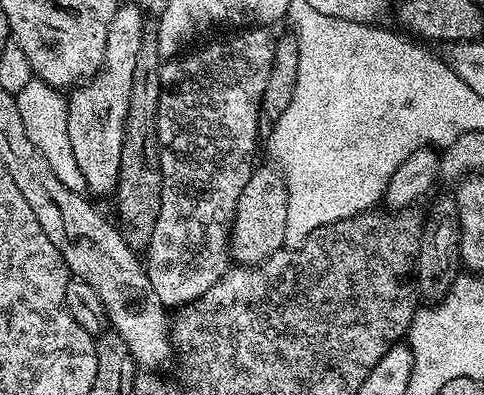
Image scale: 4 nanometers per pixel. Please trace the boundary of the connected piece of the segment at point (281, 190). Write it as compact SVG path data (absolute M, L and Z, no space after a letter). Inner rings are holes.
M273 163L255 167L248 178L240 202L236 206L234 225L230 231L230 255L239 265L259 264L276 254L286 244L286 219L288 218L288 190L286 179Z

